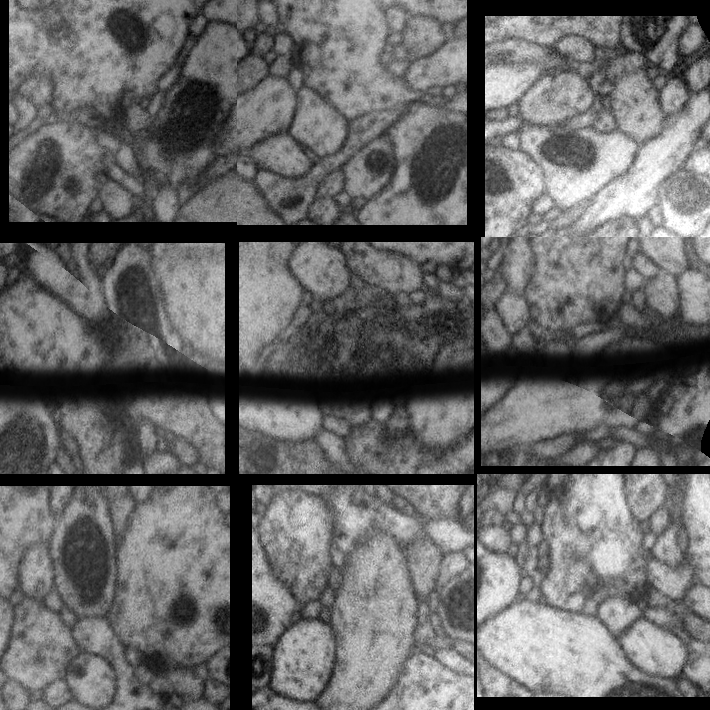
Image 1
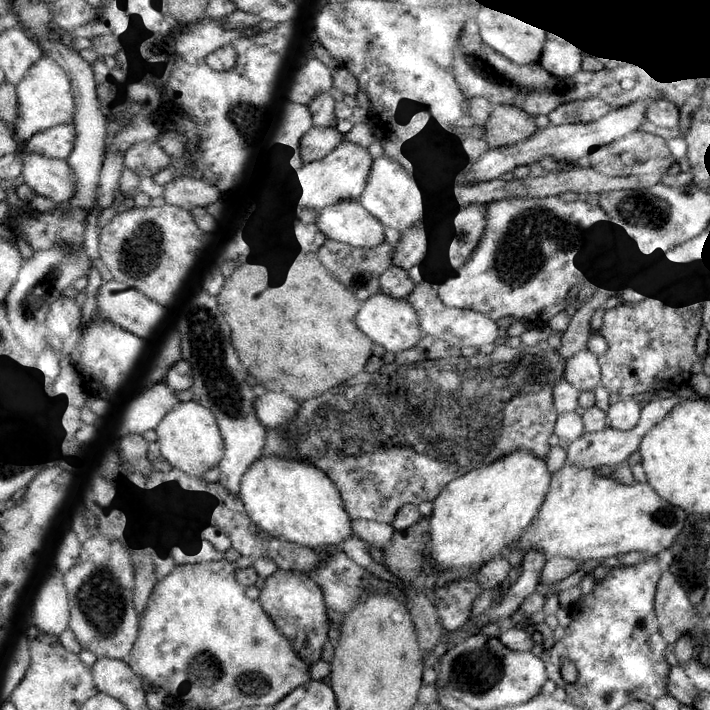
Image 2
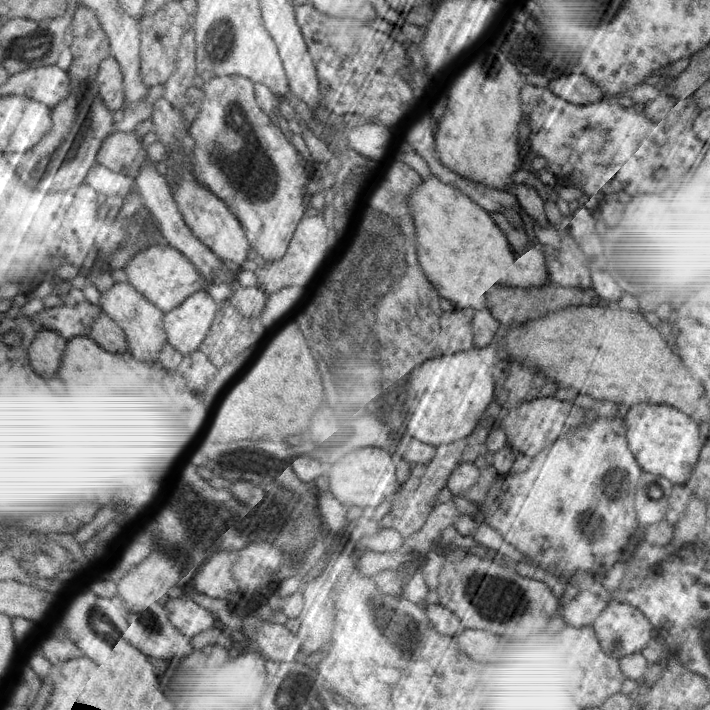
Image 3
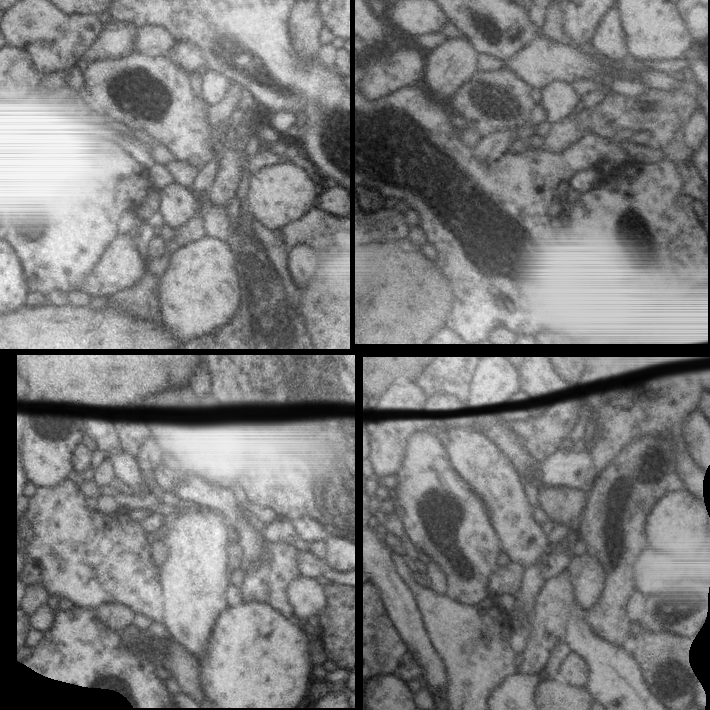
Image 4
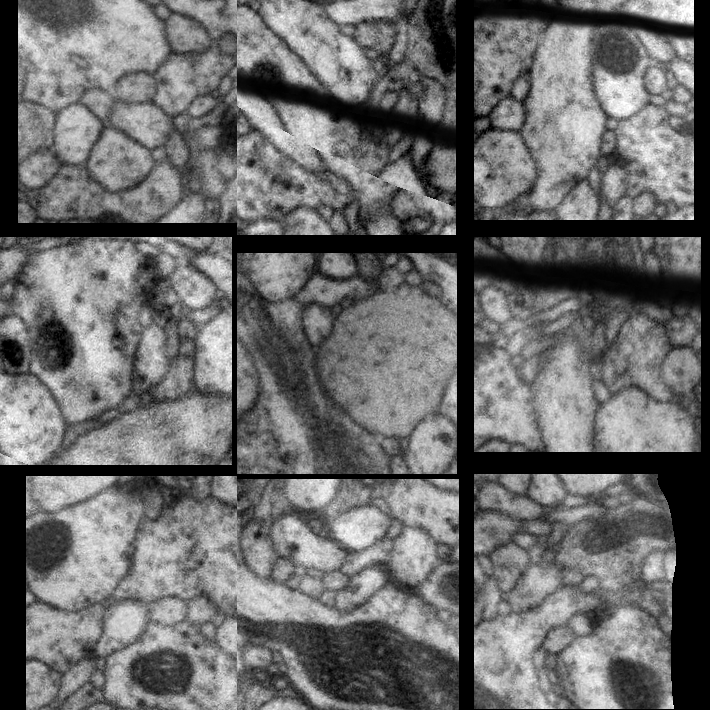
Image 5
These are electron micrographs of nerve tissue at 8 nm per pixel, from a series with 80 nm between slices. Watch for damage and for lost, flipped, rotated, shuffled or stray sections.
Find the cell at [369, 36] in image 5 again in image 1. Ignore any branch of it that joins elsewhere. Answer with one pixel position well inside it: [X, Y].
[424, 35]

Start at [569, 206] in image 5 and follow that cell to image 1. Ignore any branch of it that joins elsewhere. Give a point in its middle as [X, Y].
[660, 653]

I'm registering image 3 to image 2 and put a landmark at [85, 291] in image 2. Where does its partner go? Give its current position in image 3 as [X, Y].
[132, 606]

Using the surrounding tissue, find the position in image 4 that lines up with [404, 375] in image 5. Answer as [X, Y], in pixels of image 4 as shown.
[379, 326]

